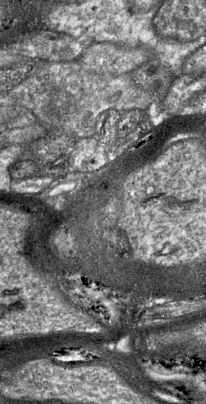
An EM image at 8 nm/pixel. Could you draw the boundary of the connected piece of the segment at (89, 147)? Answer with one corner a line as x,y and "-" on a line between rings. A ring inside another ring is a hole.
95,136
78,139
68,157
69,172
90,173
109,163
106,147

